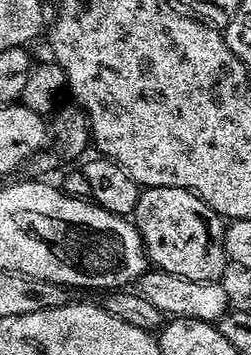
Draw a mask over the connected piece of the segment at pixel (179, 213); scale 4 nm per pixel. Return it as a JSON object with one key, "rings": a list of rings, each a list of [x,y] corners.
{"rings":[[[145,187],[139,192],[137,209],[133,216],[135,228],[143,238],[143,248],[147,250],[150,262],[165,273],[177,273],[177,277],[189,277],[189,281],[219,281],[223,270],[229,267],[227,251],[223,247],[225,220],[217,214],[201,197],[180,187]]]}

